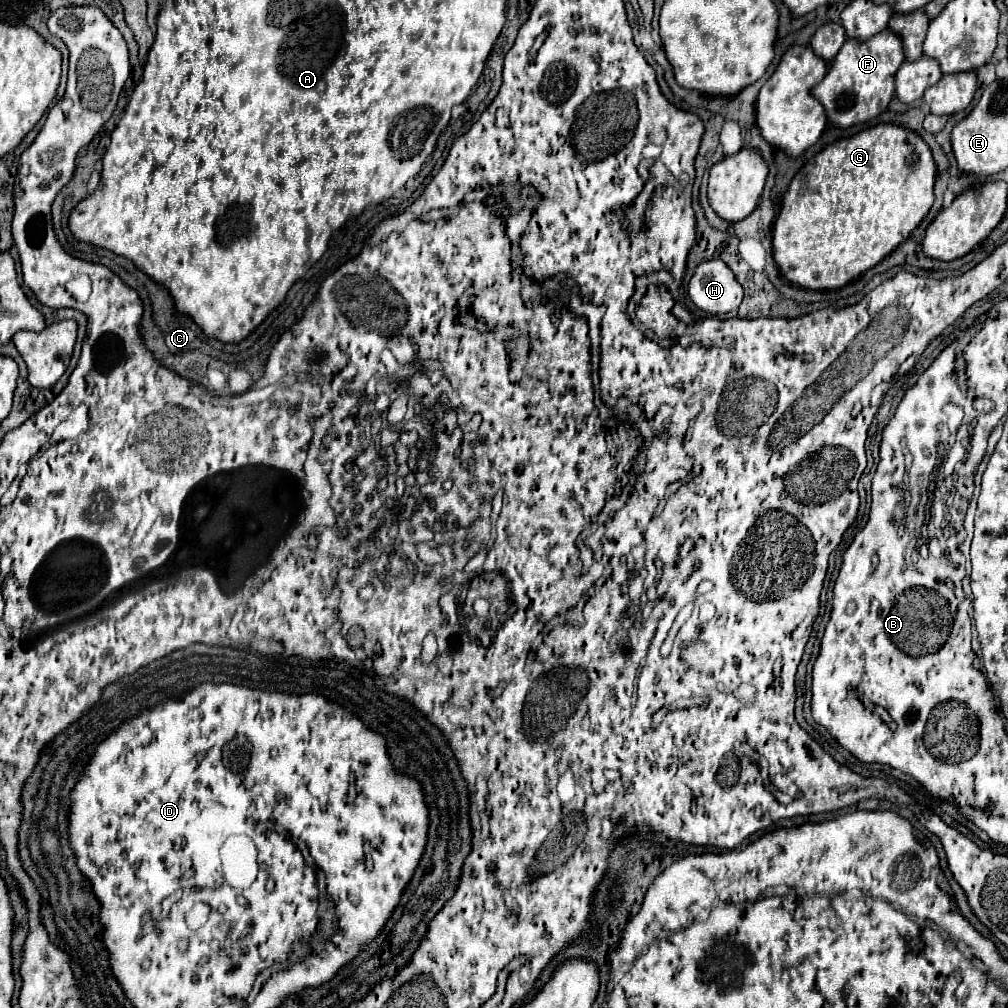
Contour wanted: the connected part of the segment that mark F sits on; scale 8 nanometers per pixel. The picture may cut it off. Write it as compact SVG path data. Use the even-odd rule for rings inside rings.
M889 29L873 35L865 43L859 43L859 39L847 39L825 79L819 83L819 87L815 87L815 97L823 103L827 119L837 127L847 129L883 113L895 93L895 73L903 61L903 43Z

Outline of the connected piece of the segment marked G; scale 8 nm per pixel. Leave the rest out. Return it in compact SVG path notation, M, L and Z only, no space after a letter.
M879 123L875 127L867 127L851 137L843 137L831 145L827 145L821 153L817 153L813 157L813 161L809 161L791 181L785 197L783 197L783 203L781 203L781 209L779 209L779 215L775 219L775 225L773 225L773 259L775 263L779 265L781 273L791 281L791 283L797 283L799 287L803 289L815 289L815 291L821 291L821 289L839 289L843 287L845 283L849 283L851 279L859 277L863 271L875 267L883 257L887 257L893 249L897 249L899 243L903 243L911 231L923 221L923 217L929 213L931 205L933 205L933 183L935 183L935 177L937 177L937 167L935 167L935 161L931 157L931 149L927 147L927 143L917 135L913 133L911 129L905 129L905 127L899 127L899 125L891 125L891 123Z

